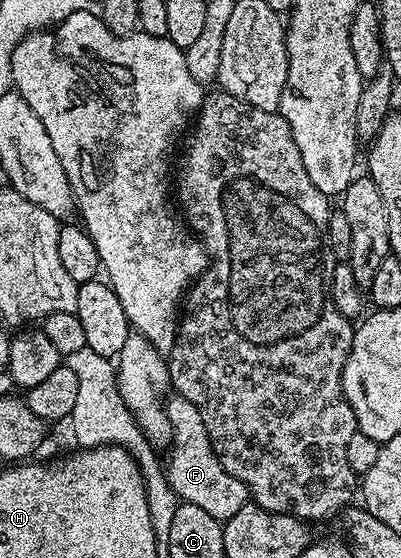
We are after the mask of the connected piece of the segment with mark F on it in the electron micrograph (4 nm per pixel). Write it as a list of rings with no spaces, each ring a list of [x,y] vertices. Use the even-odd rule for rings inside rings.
[[[174,394],[165,403],[165,412],[173,426],[173,437],[167,451],[169,461],[167,457],[164,471],[178,500],[199,505],[199,509],[204,509],[206,513],[211,513],[211,517],[222,521],[235,517],[235,513],[239,513],[243,505],[251,502],[249,487],[239,481],[239,477],[231,477],[231,473],[227,473],[223,465],[219,465],[207,437],[207,429],[199,417],[199,409],[195,409],[195,405],[191,405],[191,401],[187,401],[182,395]]]

